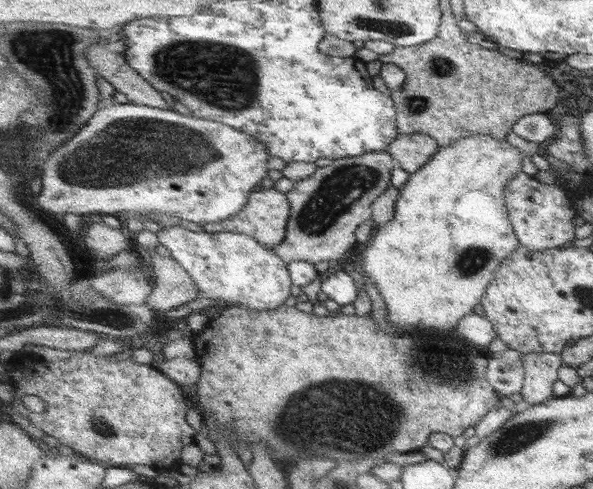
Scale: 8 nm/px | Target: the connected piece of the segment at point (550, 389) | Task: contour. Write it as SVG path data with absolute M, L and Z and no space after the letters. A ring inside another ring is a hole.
M531 353L525 355L526 387L522 391L523 403L530 407L547 404L556 398L556 383L560 380L563 354Z

